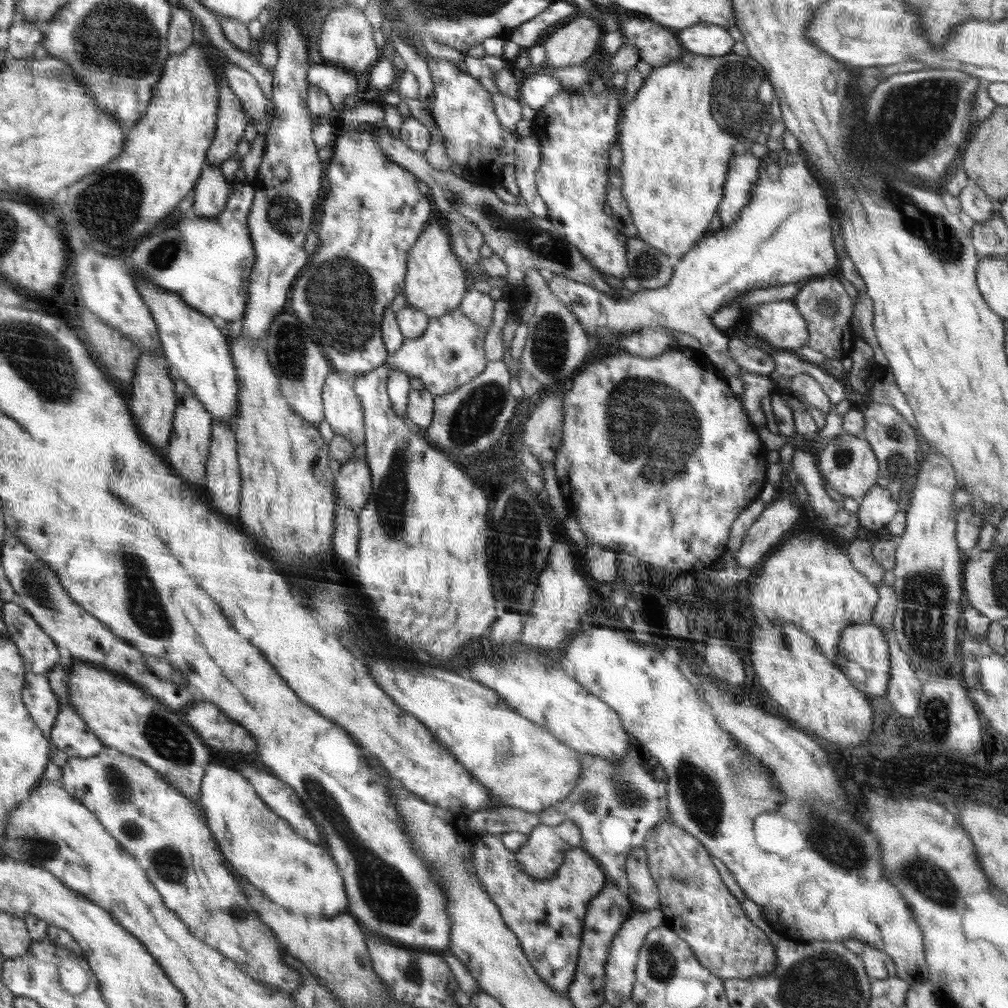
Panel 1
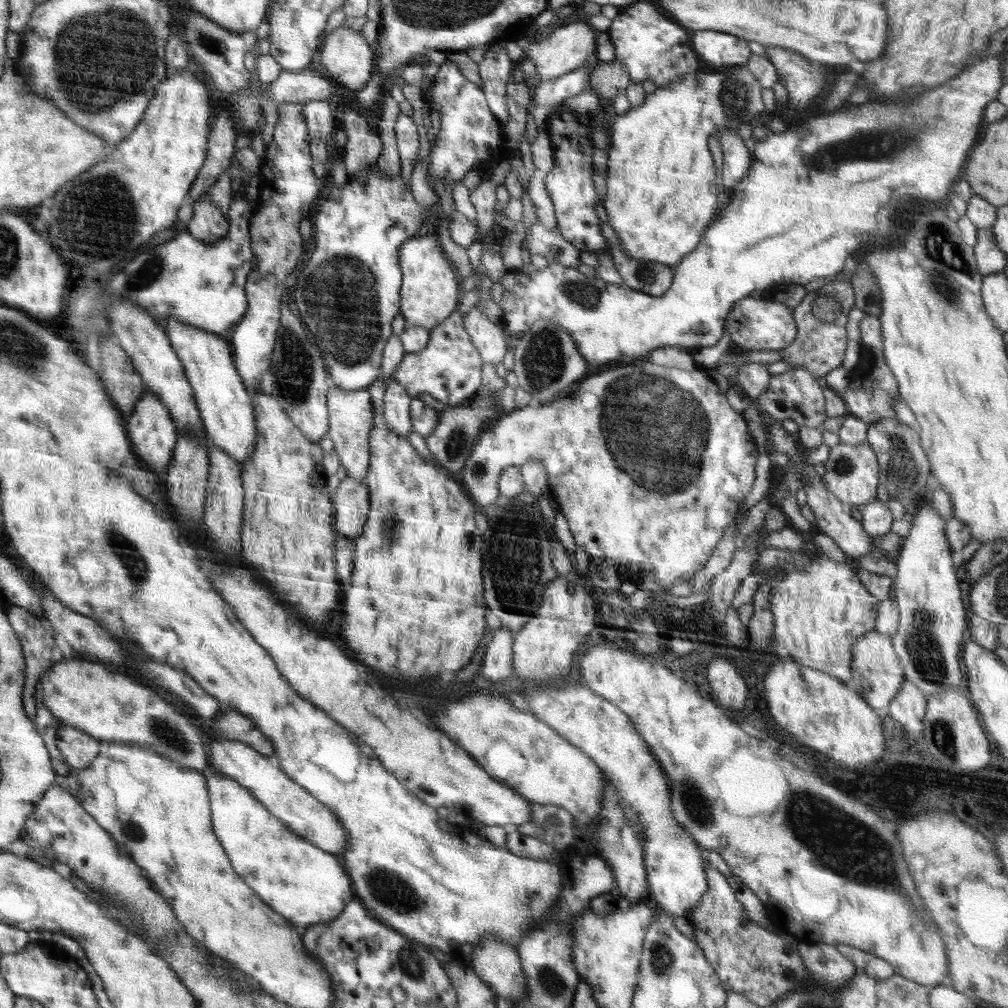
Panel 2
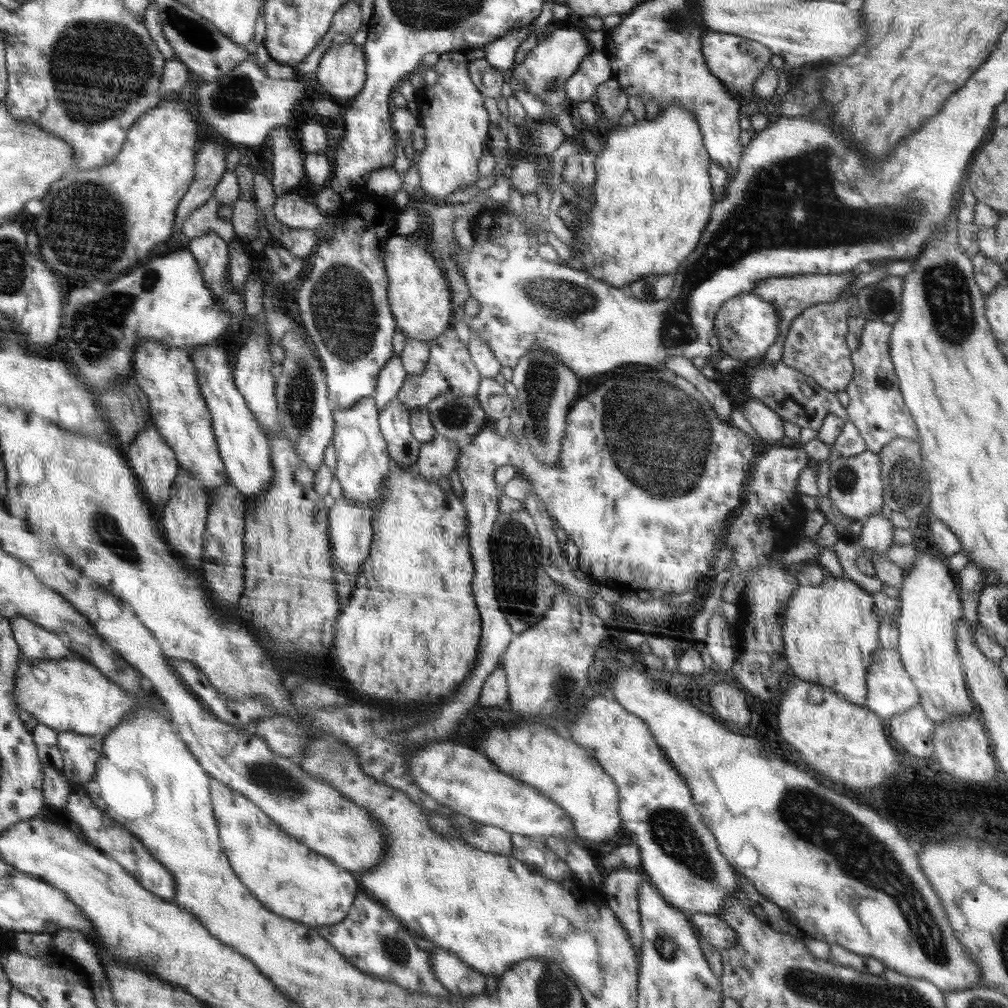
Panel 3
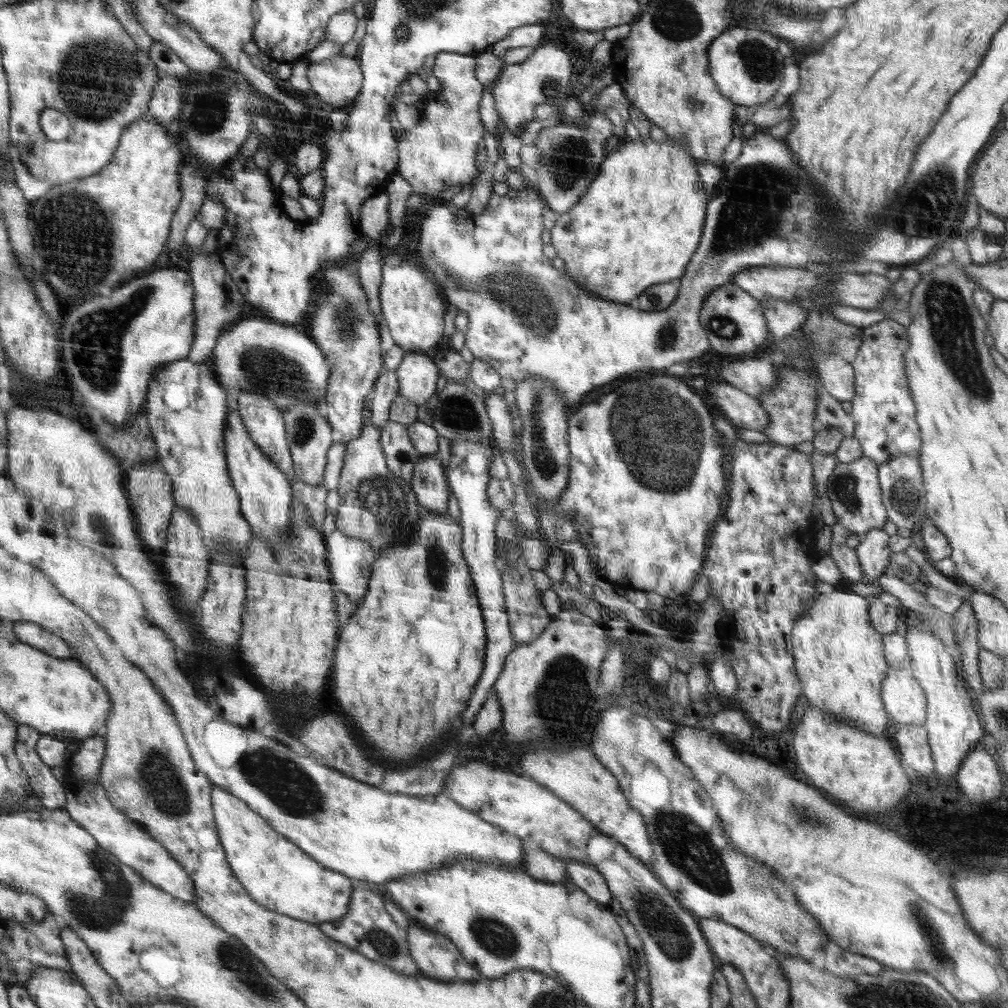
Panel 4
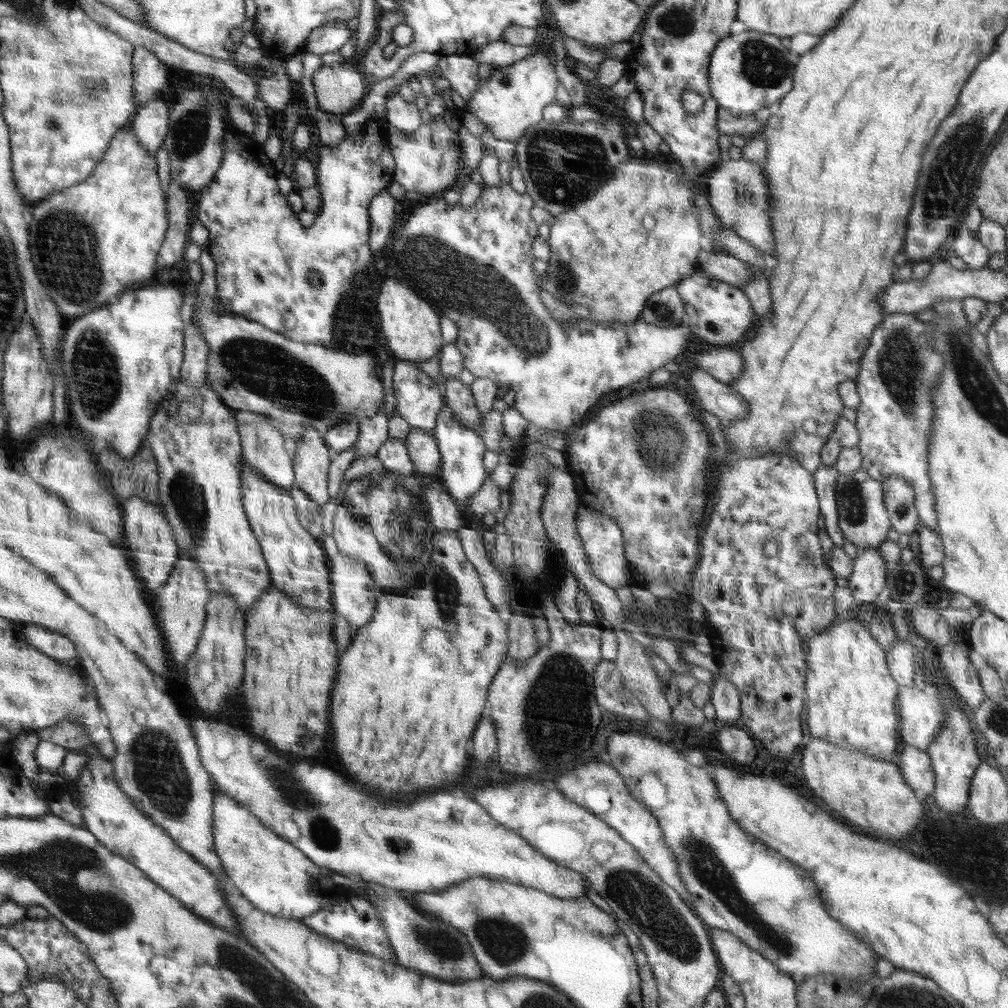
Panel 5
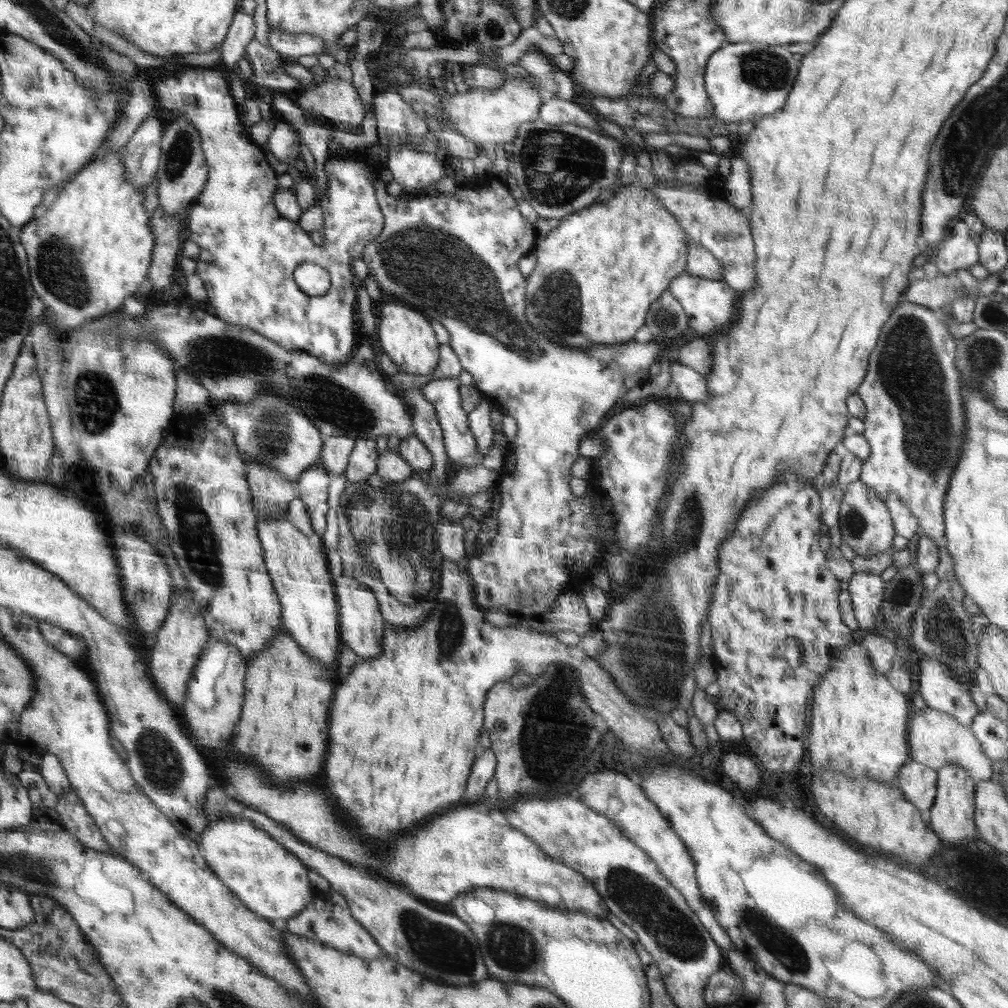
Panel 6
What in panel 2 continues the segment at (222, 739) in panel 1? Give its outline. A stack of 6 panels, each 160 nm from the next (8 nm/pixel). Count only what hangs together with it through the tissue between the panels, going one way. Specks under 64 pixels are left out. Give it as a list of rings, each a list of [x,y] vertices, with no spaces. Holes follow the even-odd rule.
[[[226,709],[218,715],[210,729],[215,736],[225,736],[228,740],[245,742],[260,754],[274,755],[272,743],[256,728],[254,722],[233,709]]]

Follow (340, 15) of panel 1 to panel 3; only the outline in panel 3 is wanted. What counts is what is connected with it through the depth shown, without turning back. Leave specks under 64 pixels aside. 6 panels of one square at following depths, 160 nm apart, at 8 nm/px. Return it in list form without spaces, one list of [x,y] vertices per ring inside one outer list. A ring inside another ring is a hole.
[[[354,43],[331,45],[316,70],[318,84],[334,98],[349,101],[365,86],[366,54],[363,46]]]

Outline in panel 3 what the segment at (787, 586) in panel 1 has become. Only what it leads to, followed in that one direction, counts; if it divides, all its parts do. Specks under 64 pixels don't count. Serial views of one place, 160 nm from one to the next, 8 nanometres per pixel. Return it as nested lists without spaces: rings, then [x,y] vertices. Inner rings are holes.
[[[826,573],[823,581],[816,586],[799,585],[787,602],[782,625],[786,659],[792,674],[816,687],[822,685],[831,688],[846,702],[866,708],[868,666],[874,662],[874,650],[880,648],[879,619],[871,593],[846,576]]]

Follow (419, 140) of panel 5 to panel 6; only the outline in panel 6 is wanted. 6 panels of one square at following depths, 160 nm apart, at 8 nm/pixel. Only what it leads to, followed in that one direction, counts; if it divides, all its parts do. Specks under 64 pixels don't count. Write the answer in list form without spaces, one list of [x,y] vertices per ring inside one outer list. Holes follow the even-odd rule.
[[[398,142],[388,149],[387,168],[394,175],[394,181],[407,192],[434,186],[450,173],[446,160],[438,160],[435,154],[398,145]]]

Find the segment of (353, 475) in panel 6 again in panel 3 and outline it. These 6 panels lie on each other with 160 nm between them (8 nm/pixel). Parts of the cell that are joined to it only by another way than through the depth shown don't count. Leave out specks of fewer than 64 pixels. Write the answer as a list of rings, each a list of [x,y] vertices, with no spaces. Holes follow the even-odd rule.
[[[394,355],[377,375],[378,380],[373,399],[380,412],[390,400],[397,396],[398,390],[401,389],[408,374],[401,358]]]

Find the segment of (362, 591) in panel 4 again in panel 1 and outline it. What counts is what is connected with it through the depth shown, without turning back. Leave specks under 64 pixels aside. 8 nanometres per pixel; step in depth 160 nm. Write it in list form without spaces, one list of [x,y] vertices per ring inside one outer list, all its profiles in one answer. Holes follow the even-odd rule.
[[[350,458],[339,467],[337,495],[339,504],[359,512],[368,502],[372,479],[365,458]]]

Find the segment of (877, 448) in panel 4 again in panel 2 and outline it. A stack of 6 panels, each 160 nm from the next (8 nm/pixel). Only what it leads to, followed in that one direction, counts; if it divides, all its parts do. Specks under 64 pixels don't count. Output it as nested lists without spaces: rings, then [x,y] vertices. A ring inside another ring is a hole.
[[[866,315],[860,321],[859,327],[863,348],[862,355],[866,356],[866,362],[864,364],[868,364],[866,370],[862,372],[866,384],[862,383],[860,379],[850,380],[844,392],[839,393],[839,395],[843,398],[847,406],[848,414],[862,419],[868,426],[880,420],[882,417],[897,419],[895,418],[893,404],[900,397],[898,394],[899,388],[897,380],[886,364],[883,355],[883,338],[879,318],[877,316]]]

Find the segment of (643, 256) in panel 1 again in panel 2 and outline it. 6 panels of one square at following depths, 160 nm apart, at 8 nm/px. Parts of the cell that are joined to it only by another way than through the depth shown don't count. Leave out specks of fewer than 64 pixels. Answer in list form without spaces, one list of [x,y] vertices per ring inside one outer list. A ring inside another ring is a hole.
[[[612,228],[606,230],[606,240],[609,251],[609,262],[615,265],[616,270],[618,270],[620,276],[622,276],[624,286],[654,297],[662,297],[662,294],[665,294],[669,290],[669,286],[672,284],[673,276],[675,275],[673,266],[662,262],[635,259],[634,257],[628,256],[623,251],[621,242]]]

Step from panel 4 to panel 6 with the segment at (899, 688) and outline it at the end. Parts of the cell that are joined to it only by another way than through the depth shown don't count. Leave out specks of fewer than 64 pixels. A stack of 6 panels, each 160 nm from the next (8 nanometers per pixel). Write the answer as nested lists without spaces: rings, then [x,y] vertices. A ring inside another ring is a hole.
[[[930,708],[916,712],[912,709],[910,714],[907,734],[910,760],[921,762],[934,770],[950,763],[960,765],[969,772],[970,778],[976,785],[992,780],[994,761],[984,754],[982,745],[977,741],[970,727],[962,726],[956,718],[950,717],[950,714]]]

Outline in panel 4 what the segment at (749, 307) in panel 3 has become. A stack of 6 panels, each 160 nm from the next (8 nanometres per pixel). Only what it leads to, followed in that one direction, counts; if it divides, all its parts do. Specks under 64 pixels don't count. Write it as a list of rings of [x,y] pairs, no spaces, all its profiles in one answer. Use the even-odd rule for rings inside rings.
[[[733,282],[710,292],[699,317],[711,348],[725,355],[762,356],[766,345],[772,340],[759,301]]]

